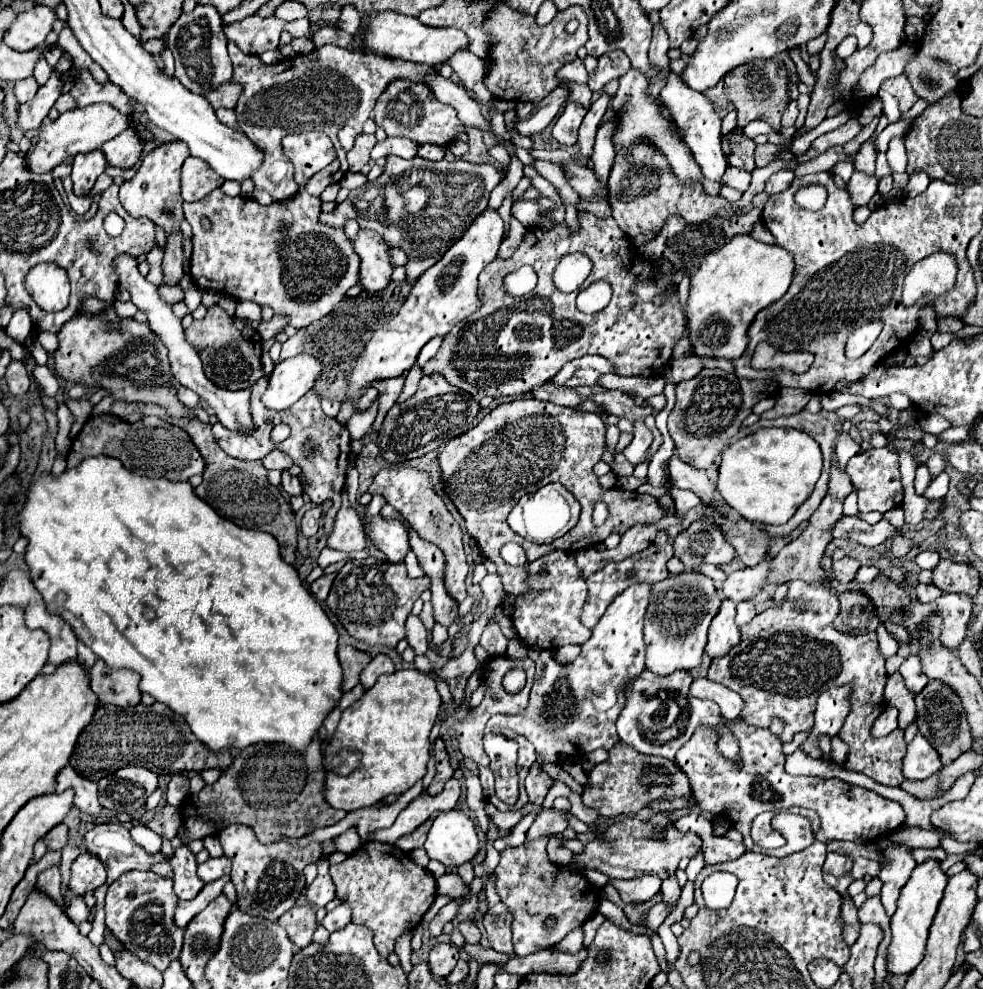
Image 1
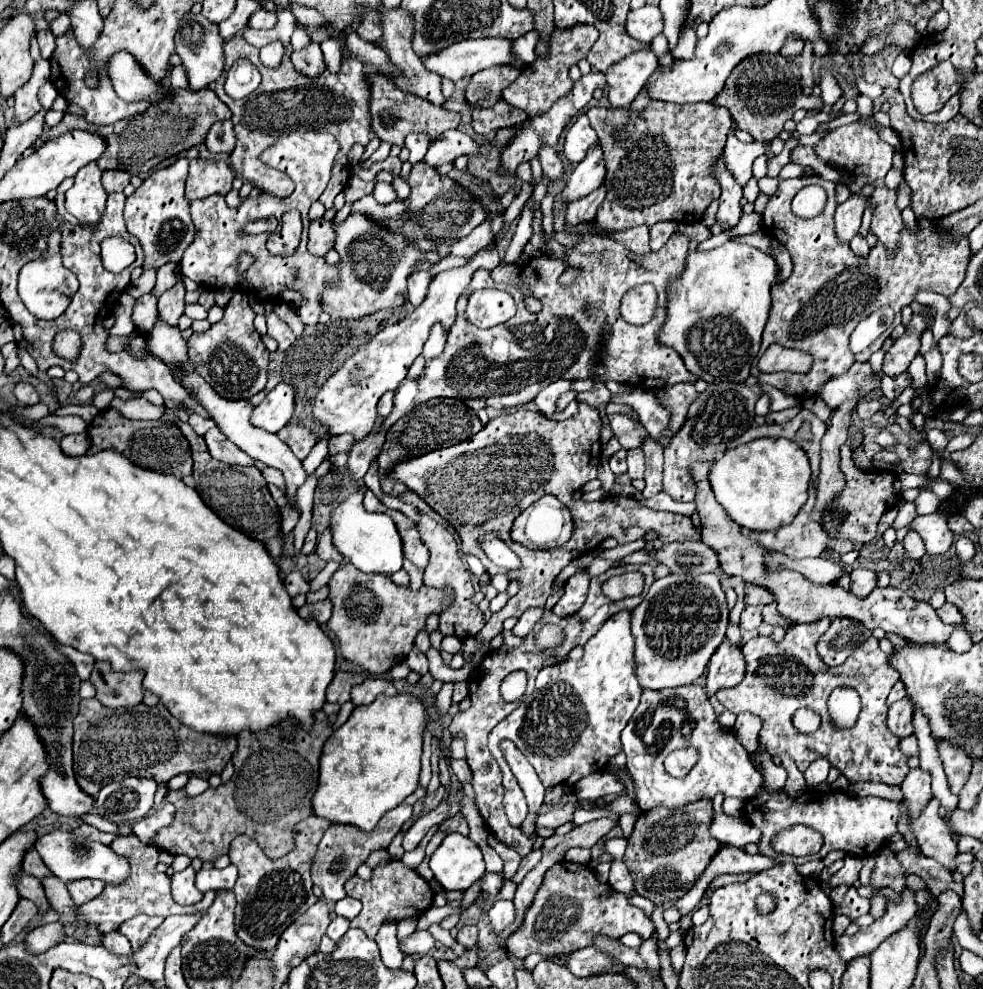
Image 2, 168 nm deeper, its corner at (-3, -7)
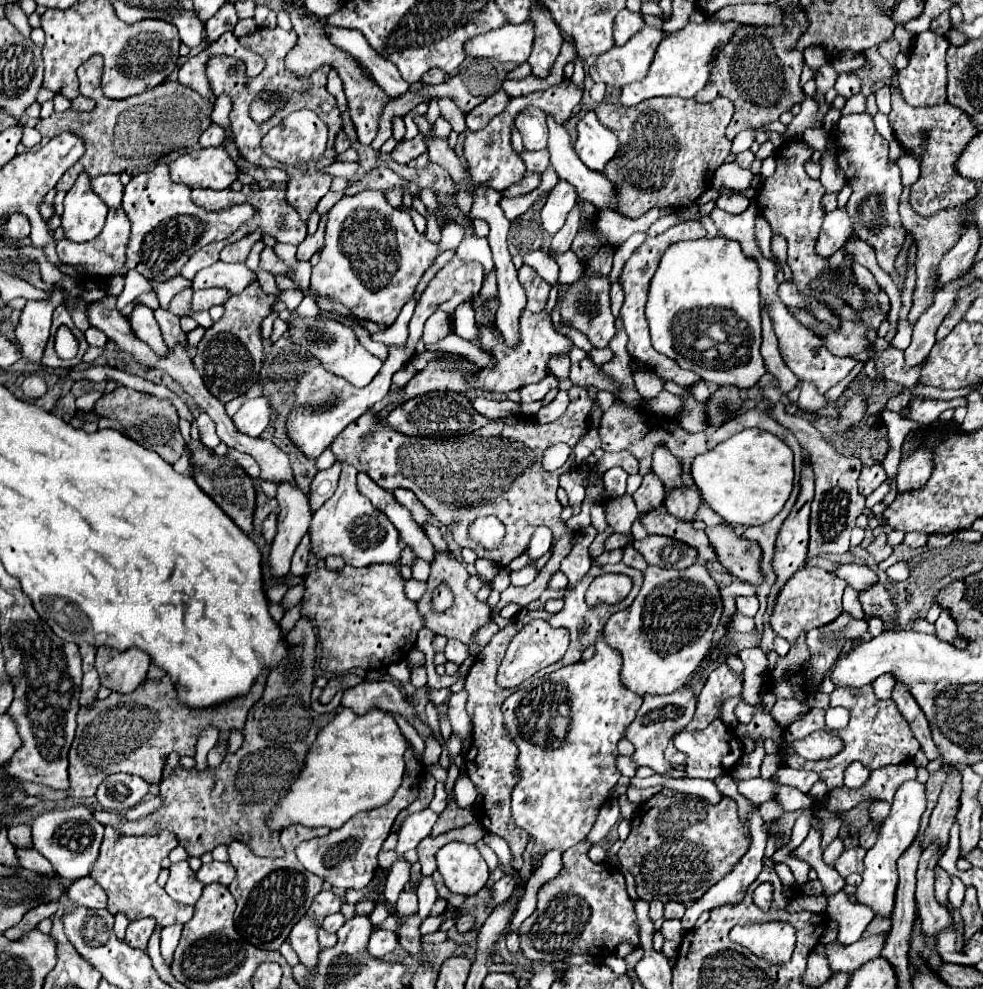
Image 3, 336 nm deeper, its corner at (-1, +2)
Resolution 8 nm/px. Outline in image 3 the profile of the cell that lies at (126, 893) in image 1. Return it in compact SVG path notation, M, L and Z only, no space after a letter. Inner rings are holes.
M150 916L148 918L136 918L136 920L132 920L128 924L124 942L128 946L134 946L134 948L144 950L146 948L146 942L148 942L148 938L150 938L150 934L152 934L154 928L156 928L156 920L154 918L150 918Z

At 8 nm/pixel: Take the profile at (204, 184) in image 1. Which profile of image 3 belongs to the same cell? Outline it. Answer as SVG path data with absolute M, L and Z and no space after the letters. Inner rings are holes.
M200 148L192 150L170 164L170 176L174 182L182 182L190 188L228 188L238 178L238 168L226 150Z

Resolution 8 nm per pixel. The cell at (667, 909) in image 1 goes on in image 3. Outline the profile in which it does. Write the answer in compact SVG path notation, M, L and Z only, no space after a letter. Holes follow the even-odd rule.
M580 842L562 854L562 870L556 878L546 882L538 890L538 906L532 916L528 916L520 930L520 950L530 962L558 962L568 954L590 954L590 956L606 956L620 942L630 942L638 946L638 924L632 900L628 898L624 876L618 872L616 866L602 862L596 864L588 858L590 844Z

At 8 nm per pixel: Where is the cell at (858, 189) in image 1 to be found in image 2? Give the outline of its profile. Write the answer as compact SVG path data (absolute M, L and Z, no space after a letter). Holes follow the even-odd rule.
M852 195L846 203L836 207L834 227L840 243L850 243L856 237L864 209L866 209L866 197L862 195Z

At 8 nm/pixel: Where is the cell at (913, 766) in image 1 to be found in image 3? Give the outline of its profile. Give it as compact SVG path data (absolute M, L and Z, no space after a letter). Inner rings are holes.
M906 780L892 802L892 810L890 816L884 820L882 828L880 828L880 836L878 842L866 852L864 858L864 872L862 872L862 884L856 890L858 902L870 906L876 914L888 916L892 914L894 908L894 892L896 892L896 882L898 882L898 874L896 874L896 860L912 846L912 842L918 836L918 828L920 828L920 818L926 810L926 784L914 780Z

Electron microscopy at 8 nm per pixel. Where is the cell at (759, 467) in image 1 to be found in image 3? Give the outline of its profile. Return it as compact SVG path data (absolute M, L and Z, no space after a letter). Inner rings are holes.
M750 428L734 434L692 462L692 478L702 500L728 524L760 526L770 522L788 502L794 488L794 454L776 434Z

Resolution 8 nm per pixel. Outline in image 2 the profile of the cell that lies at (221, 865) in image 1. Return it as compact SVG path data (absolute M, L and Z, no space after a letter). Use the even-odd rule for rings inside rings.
M228 865L226 869L200 869L196 873L196 887L206 893L206 891L218 891L218 889L232 889L236 883L236 867Z

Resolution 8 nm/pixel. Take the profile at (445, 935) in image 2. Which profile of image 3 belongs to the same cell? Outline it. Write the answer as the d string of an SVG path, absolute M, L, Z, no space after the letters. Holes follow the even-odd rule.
M424 876L417 891L418 911L421 920L430 916L430 911L434 902L438 898L438 892L431 876Z

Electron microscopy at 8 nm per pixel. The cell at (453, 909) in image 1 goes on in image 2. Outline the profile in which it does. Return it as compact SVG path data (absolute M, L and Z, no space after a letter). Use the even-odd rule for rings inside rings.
M418 931L408 935L404 941L398 941L398 949L404 955L426 955L434 947L434 937L428 931Z

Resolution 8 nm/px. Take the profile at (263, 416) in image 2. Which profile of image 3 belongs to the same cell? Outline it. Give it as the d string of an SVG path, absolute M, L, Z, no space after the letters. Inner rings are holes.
M258 396L258 398L246 400L242 408L232 416L232 420L236 428L242 430L244 434L260 436L270 424L270 416L272 416L270 400L266 396Z

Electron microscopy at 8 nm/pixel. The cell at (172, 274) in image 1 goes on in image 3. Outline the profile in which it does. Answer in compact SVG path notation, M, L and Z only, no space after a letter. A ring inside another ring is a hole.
M158 308L158 310L156 310L156 320L158 320L158 324L160 324L164 342L166 342L168 346L174 346L174 342L182 342L182 338L186 338L186 334L184 334L182 328L180 328L178 316L176 316L174 312L164 310L164 308Z

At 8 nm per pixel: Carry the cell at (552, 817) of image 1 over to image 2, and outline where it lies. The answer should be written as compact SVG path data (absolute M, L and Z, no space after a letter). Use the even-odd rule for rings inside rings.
M536 849L536 851L532 851L532 853L528 853L524 859L522 859L522 863L520 863L520 867L518 867L518 871L516 871L516 875L510 879L514 885L518 885L522 879L524 879L524 875L536 865L540 861L540 849Z

